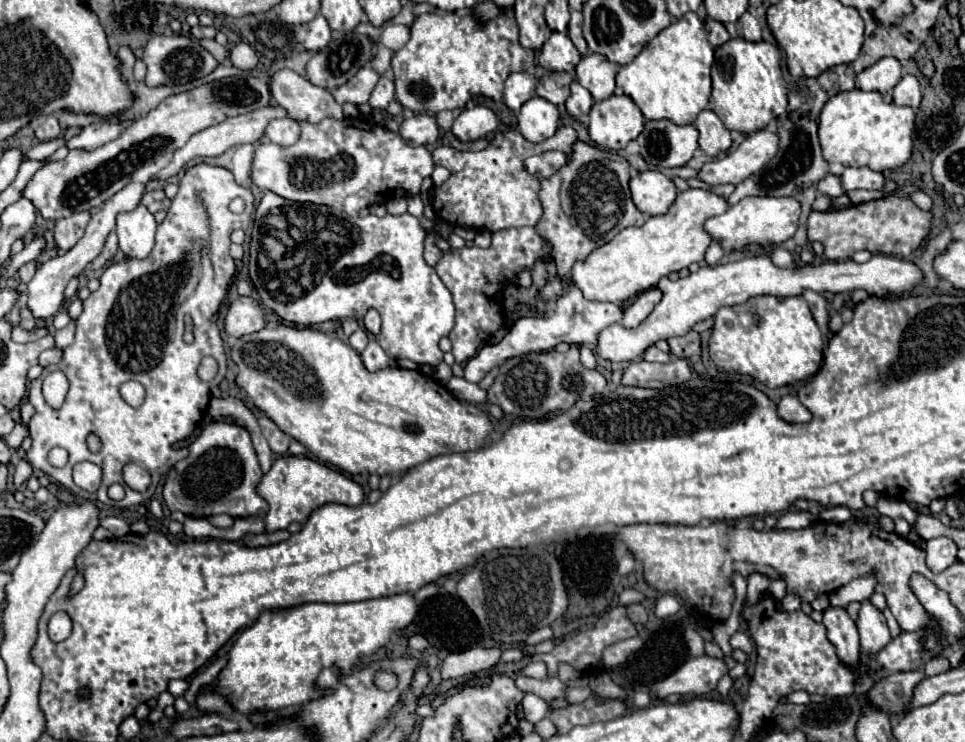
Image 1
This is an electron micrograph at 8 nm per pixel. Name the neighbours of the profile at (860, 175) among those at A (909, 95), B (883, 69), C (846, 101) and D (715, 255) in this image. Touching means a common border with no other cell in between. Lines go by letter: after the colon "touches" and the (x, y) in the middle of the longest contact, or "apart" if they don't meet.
A: apart
B: apart
C: touches (866, 167)
D: apart

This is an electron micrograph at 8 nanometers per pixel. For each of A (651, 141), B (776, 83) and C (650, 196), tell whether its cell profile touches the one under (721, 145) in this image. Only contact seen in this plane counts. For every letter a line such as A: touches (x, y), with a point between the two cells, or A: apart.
A: touches (697, 137)
B: touches (720, 119)
C: apart

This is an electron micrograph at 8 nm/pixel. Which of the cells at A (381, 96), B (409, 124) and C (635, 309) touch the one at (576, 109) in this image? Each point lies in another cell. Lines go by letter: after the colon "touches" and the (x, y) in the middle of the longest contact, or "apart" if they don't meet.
A: apart
B: apart
C: apart

